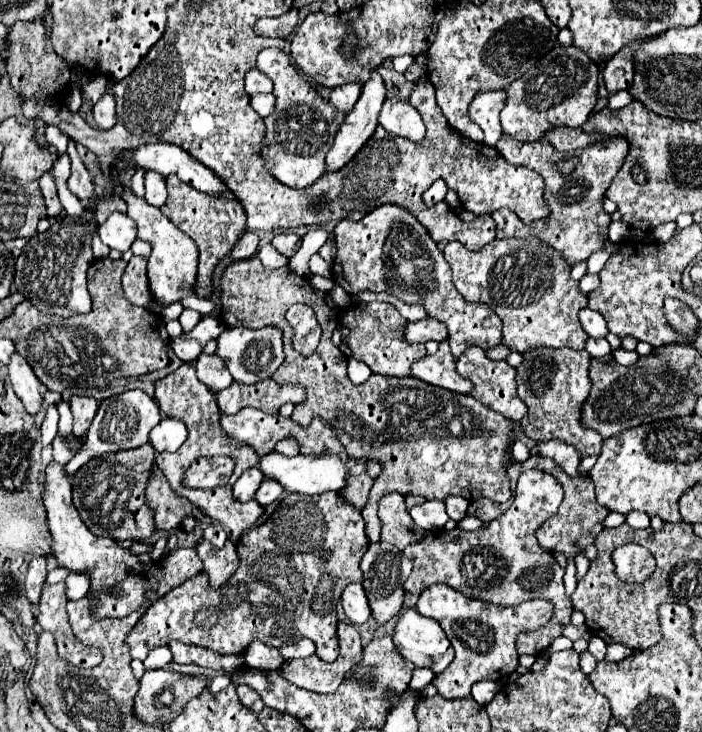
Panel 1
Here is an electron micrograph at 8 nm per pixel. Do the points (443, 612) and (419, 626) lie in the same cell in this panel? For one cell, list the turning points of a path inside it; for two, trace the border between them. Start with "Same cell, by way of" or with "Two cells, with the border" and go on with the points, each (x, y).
Two cells, with the border (416, 609), (423, 616), (437, 620), (455, 651), (455, 657), (451, 664), (443, 672), (435, 675)

